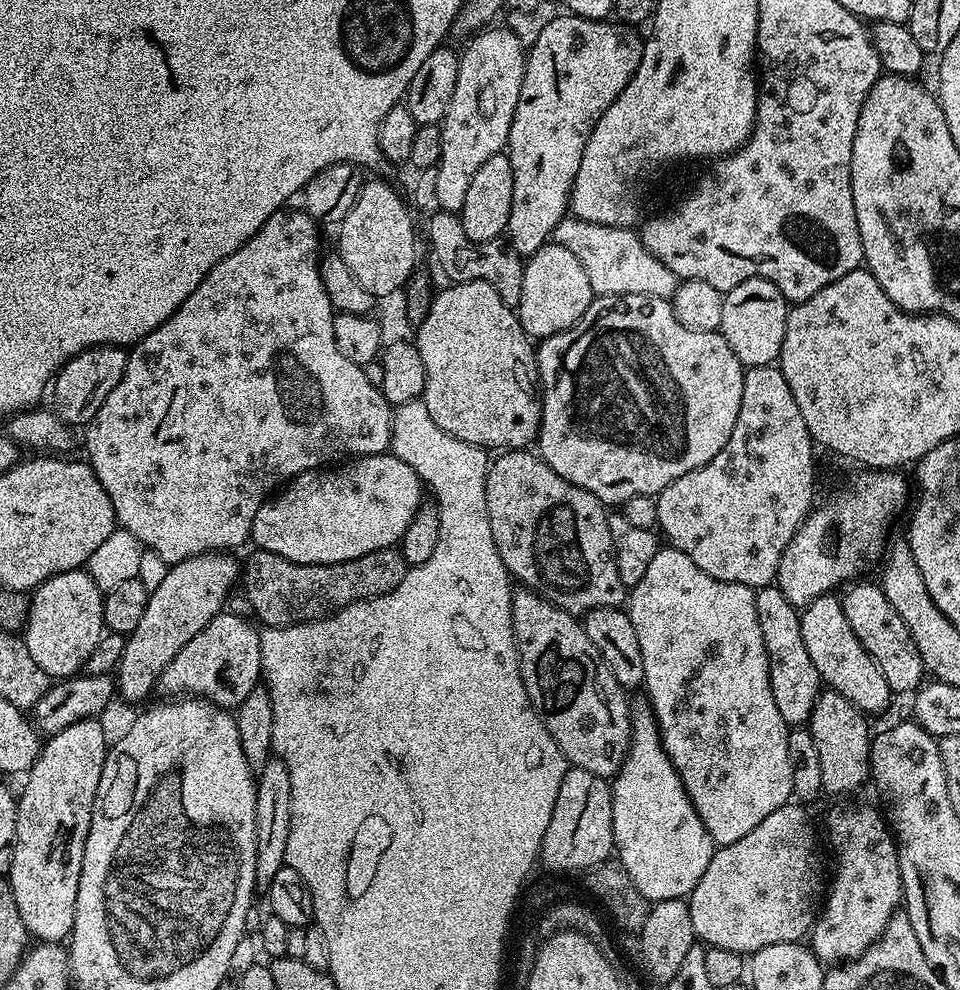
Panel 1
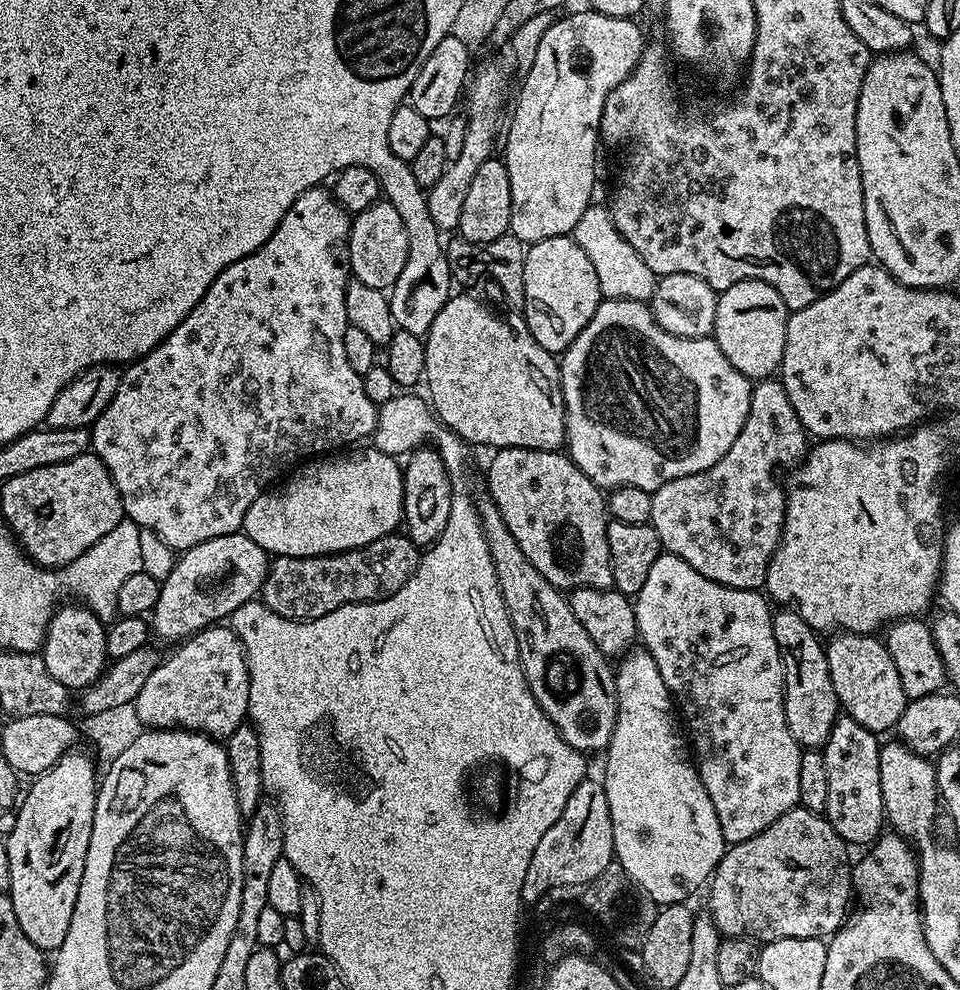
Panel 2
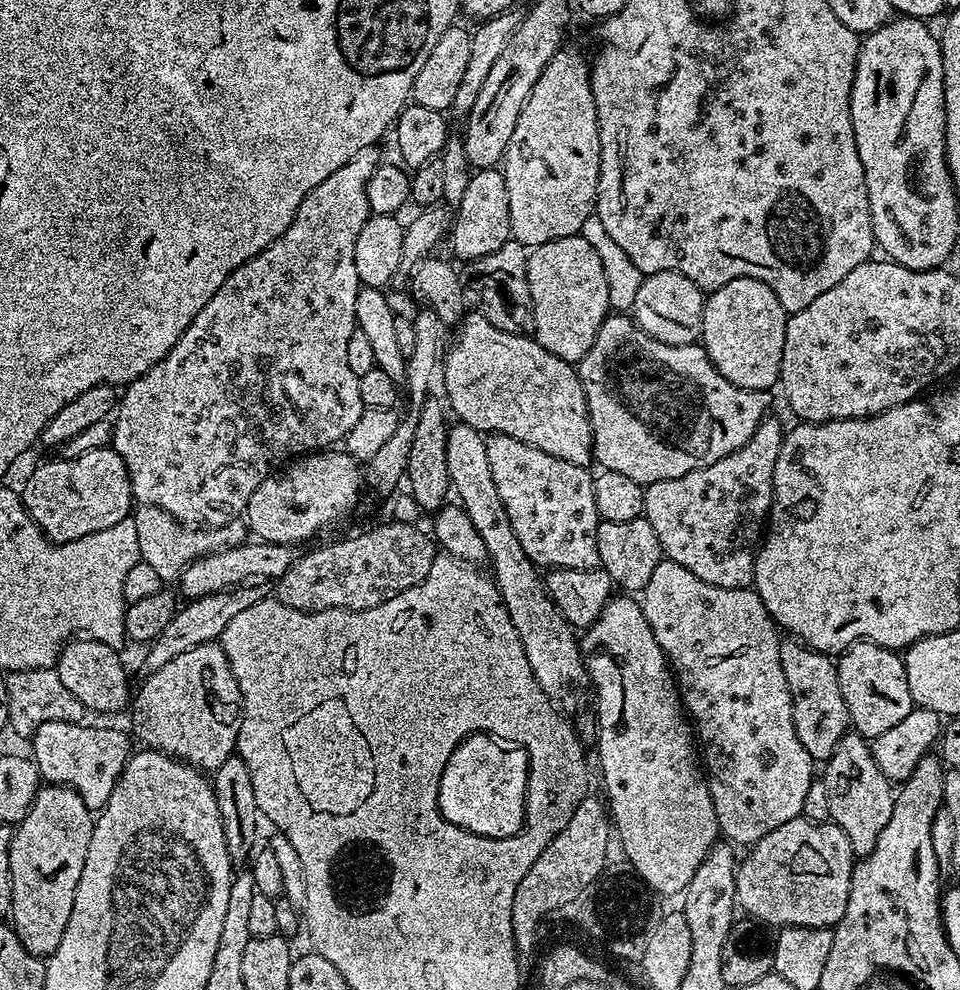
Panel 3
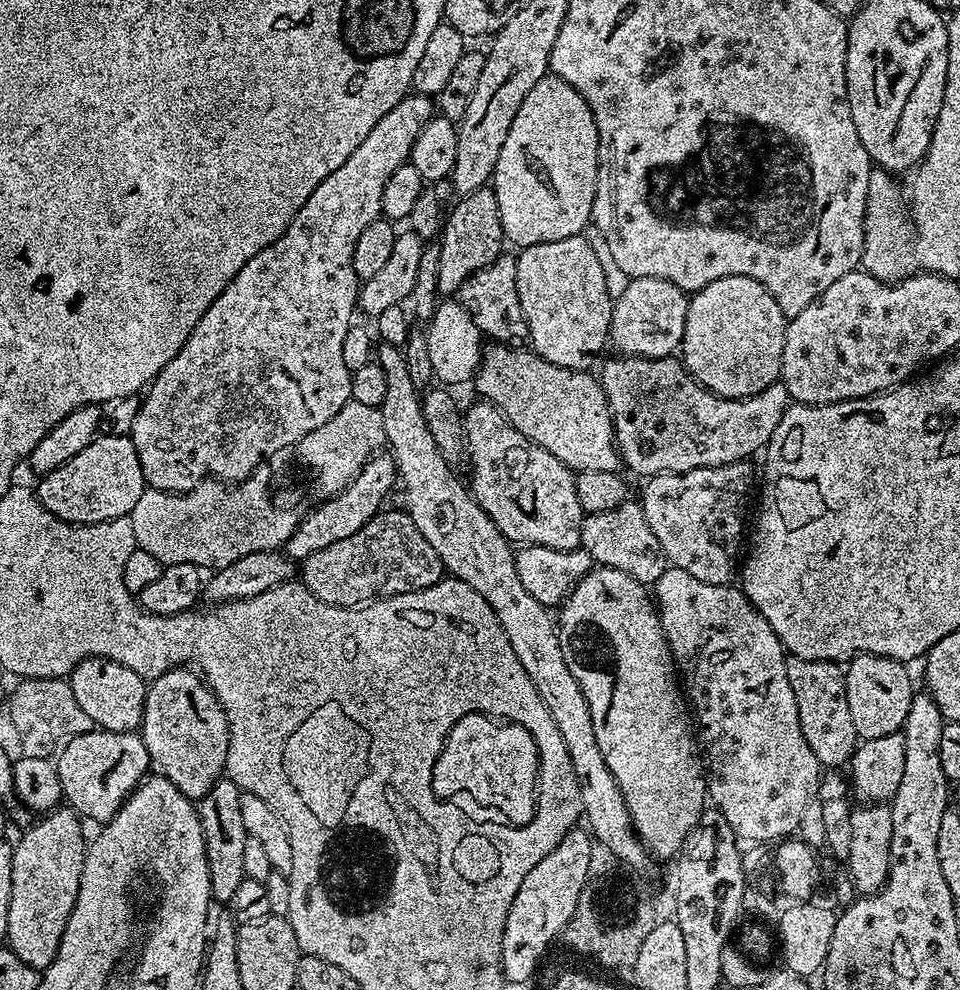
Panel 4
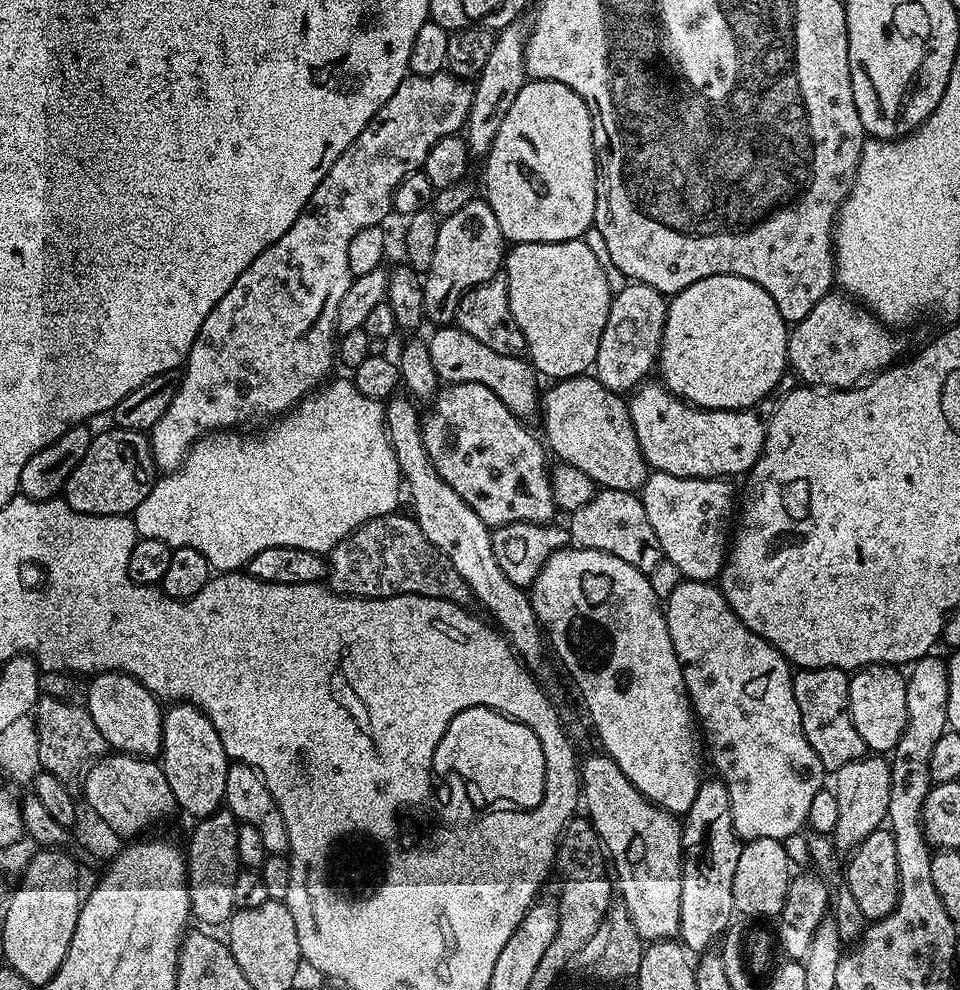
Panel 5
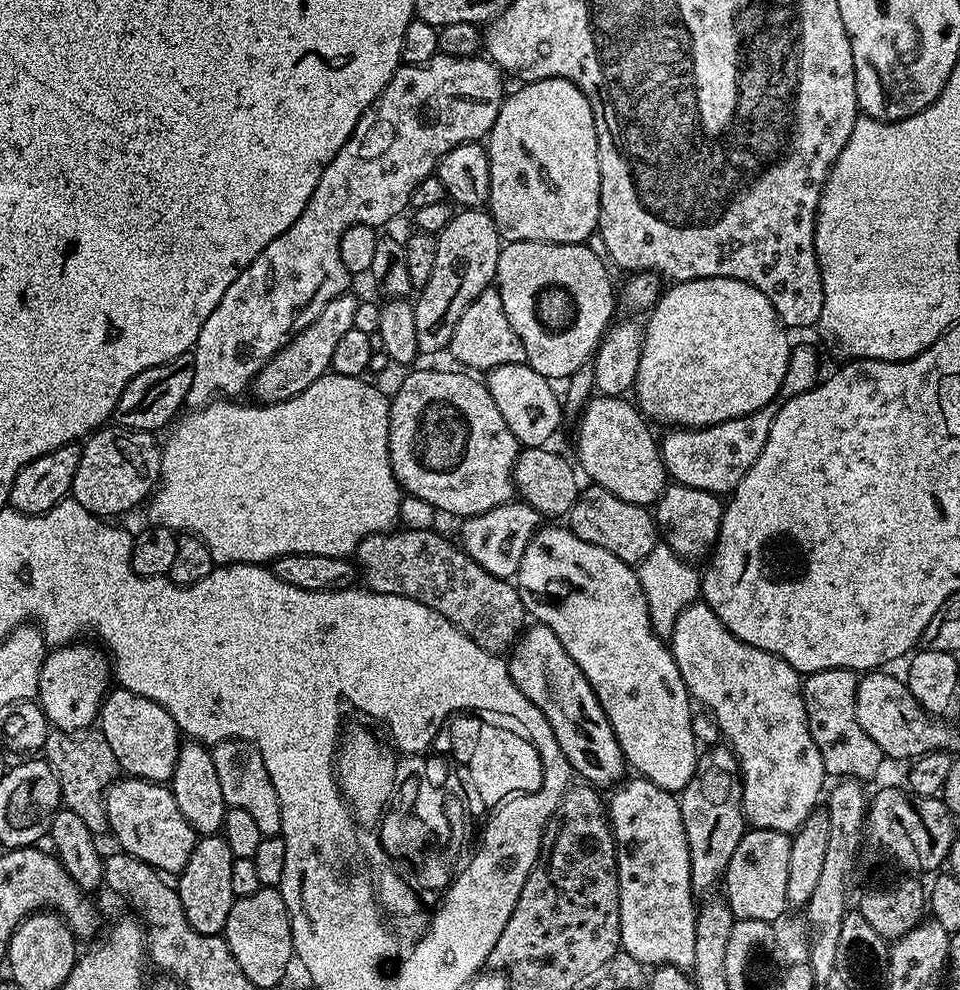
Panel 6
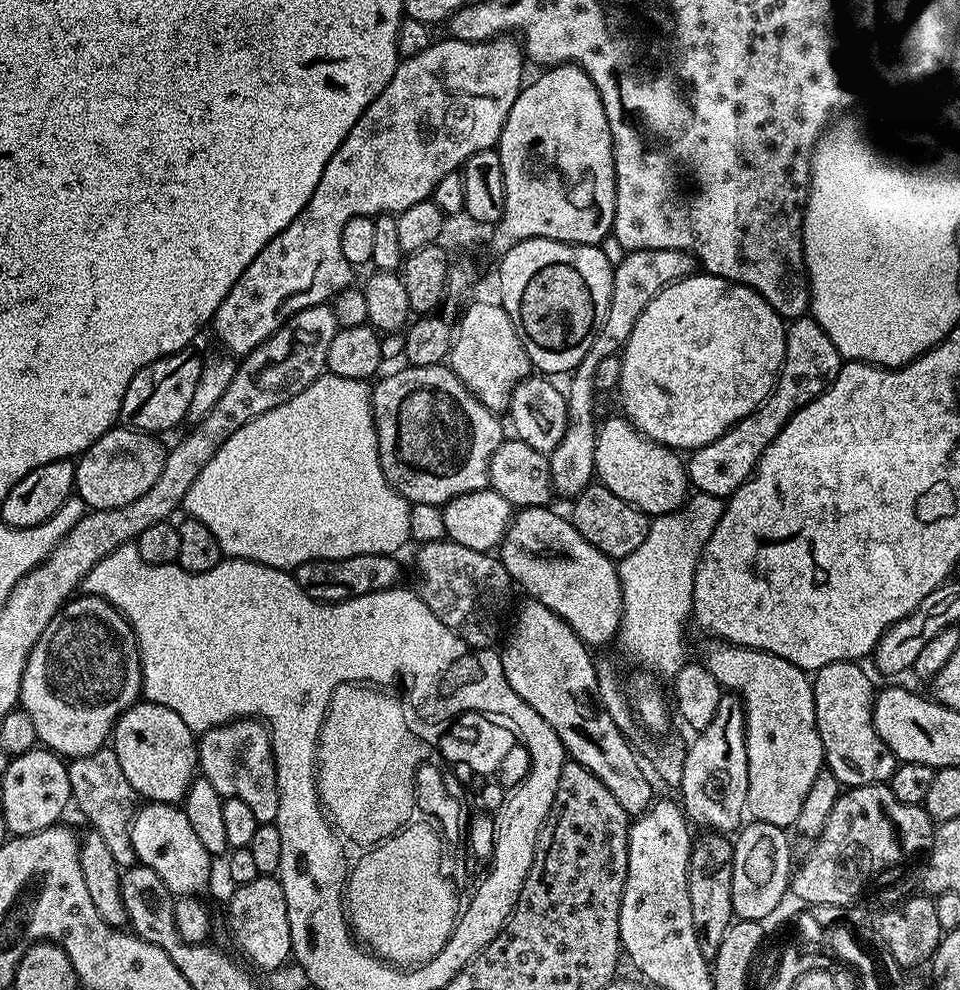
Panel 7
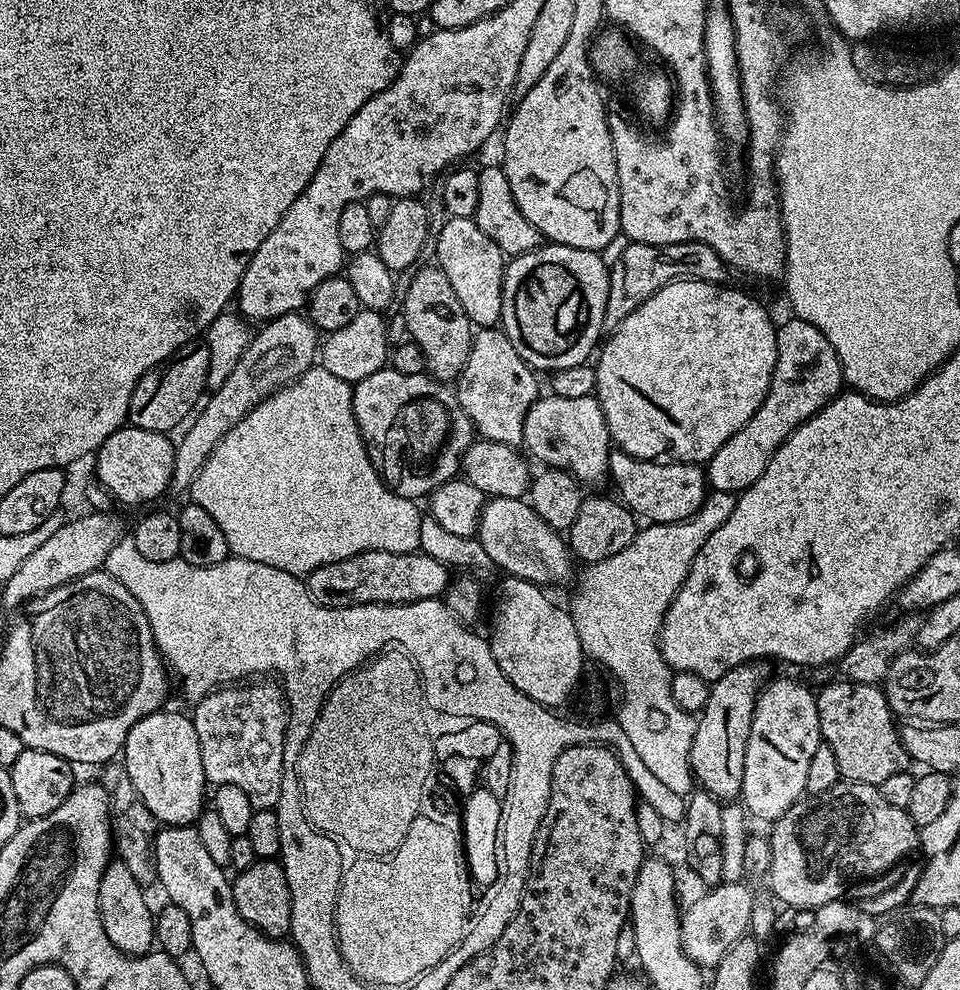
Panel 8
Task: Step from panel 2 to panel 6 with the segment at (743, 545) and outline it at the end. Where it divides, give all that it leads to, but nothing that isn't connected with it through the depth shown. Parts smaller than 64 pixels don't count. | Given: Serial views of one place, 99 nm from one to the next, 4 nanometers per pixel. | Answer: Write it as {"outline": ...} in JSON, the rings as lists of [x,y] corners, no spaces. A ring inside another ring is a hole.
{"outline":[[[672,482],[656,501],[654,515],[663,543],[672,548],[674,554],[678,554],[683,560],[697,562],[696,560],[700,559],[703,561],[716,547],[720,523],[724,517],[724,504],[717,493]]]}

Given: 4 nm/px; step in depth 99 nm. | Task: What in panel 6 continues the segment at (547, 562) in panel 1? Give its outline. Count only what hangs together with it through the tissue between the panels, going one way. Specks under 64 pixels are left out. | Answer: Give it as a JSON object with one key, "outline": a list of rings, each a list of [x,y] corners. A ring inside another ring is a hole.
{"outline":[[[424,368],[421,372],[412,372],[408,377],[405,378],[404,381],[400,384],[400,389],[397,390],[396,393],[391,393],[390,401],[391,404],[389,406],[389,450],[390,450],[390,466],[392,467],[392,473],[395,474],[396,480],[400,483],[401,489],[405,493],[408,492],[412,496],[417,496],[418,499],[421,500],[424,504],[429,504],[432,508],[437,508],[440,512],[449,512],[450,515],[456,516],[455,518],[467,518],[470,516],[477,516],[478,514],[482,514],[486,510],[494,510],[494,506],[502,506],[503,504],[509,503],[513,499],[514,496],[514,485],[512,483],[512,467],[516,465],[516,458],[520,455],[521,443],[520,441],[514,438],[514,434],[510,430],[510,426],[506,426],[506,418],[502,418],[502,414],[498,411],[498,406],[494,402],[494,398],[488,392],[488,385],[485,383],[483,379],[475,380],[475,375],[469,374],[464,370],[456,370],[460,372],[435,372],[432,368]]]}

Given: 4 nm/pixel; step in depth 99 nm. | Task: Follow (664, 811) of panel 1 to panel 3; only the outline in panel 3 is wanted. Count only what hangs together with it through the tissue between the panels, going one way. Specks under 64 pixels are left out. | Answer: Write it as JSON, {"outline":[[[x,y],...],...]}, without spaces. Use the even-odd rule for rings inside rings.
{"outline":[[[616,594],[608,601],[602,610],[602,614],[591,626],[579,637],[580,653],[584,656],[584,671],[587,679],[592,680],[592,688],[596,691],[596,738],[594,747],[600,751],[600,768],[604,771],[604,792],[608,795],[606,808],[610,813],[614,832],[620,835],[620,844],[624,847],[624,856],[632,863],[632,868],[641,876],[643,883],[653,893],[661,897],[672,896],[683,893],[687,888],[690,878],[694,878],[694,870],[706,858],[713,844],[718,840],[718,829],[716,827],[716,815],[714,814],[714,802],[710,798],[710,790],[705,773],[702,771],[701,761],[698,759],[697,749],[694,747],[694,728],[686,715],[686,709],[680,698],[680,690],[676,686],[675,675],[669,665],[667,656],[664,655],[662,646],[658,646],[658,638],[654,638],[654,630],[650,630],[650,622],[646,622],[641,601],[628,594]]]}

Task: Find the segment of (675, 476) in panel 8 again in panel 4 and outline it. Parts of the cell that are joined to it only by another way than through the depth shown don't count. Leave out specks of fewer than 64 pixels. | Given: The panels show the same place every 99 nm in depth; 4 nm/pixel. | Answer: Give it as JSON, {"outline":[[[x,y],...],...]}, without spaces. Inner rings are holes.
{"outline":[[[492,342],[483,349],[475,384],[484,395],[481,397],[498,406],[523,436],[542,446],[542,450],[550,450],[573,473],[621,471],[612,411],[604,387],[591,371],[554,366],[554,362],[546,362],[531,350]]]}

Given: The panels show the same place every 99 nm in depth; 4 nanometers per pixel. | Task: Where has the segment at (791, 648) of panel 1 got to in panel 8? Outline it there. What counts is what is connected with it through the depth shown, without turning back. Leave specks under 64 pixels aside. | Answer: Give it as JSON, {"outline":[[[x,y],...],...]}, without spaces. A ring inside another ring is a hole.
{"outline":[[[836,678],[833,684],[817,691],[815,697],[820,739],[834,750],[843,779],[878,786],[894,774],[909,771],[910,757],[900,741],[901,729],[896,728],[898,720],[884,697],[883,687]]]}

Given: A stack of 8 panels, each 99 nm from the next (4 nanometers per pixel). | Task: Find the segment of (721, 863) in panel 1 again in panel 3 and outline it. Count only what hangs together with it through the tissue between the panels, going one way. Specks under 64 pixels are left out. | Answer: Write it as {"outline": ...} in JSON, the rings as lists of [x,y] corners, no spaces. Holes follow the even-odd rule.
{"outline":[[[799,815],[790,822],[782,822],[778,830],[770,830],[770,834],[766,834],[758,843],[751,845],[747,852],[748,857],[745,860],[741,859],[736,865],[736,902],[741,913],[744,911],[746,915],[753,916],[754,919],[761,920],[764,924],[776,924],[775,926],[780,928],[832,928],[842,918],[842,914],[846,914],[846,902],[850,898],[850,886],[852,885],[854,857],[850,838],[842,834],[837,824],[808,820],[807,817]]]}

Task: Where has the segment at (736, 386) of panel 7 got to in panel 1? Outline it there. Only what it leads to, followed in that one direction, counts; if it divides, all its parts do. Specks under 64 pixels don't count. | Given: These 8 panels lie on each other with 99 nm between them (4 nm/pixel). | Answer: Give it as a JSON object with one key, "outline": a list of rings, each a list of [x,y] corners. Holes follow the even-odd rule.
{"outline":[[[761,276],[750,278],[724,293],[722,322],[718,330],[724,335],[726,342],[730,342],[730,350],[734,350],[734,354],[740,359],[740,363],[744,365],[745,369],[762,366],[763,364],[775,365],[779,361],[789,307],[789,301],[784,299],[783,294],[778,290],[778,286],[774,286],[774,282],[770,282]]]}

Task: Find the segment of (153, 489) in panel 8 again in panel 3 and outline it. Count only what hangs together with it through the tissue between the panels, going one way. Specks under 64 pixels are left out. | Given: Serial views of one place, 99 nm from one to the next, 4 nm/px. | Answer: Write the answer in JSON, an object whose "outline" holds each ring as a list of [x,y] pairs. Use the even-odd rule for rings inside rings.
{"outline":[[[112,447],[86,450],[73,460],[55,459],[38,465],[19,489],[24,509],[53,544],[65,544],[129,519],[134,508],[130,478]]]}

